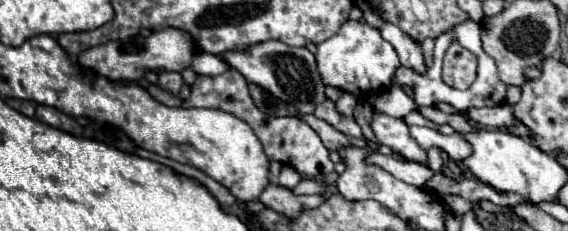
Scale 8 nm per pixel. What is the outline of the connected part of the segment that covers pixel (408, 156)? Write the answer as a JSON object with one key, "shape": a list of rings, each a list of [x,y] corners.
{"shape":[[[374,112],[370,126],[372,126],[374,136],[378,138],[378,142],[388,146],[396,154],[400,154],[404,160],[408,160],[408,162],[422,162],[422,164],[428,162],[426,150],[422,150],[416,144],[416,140],[410,136],[408,126],[406,126],[404,120],[392,118],[392,116],[386,116],[386,114],[380,114],[380,112]]]}

